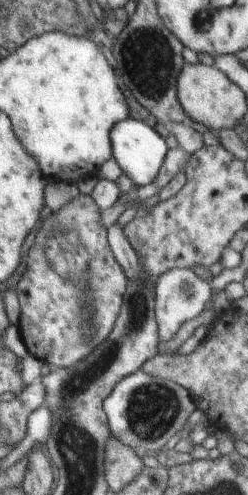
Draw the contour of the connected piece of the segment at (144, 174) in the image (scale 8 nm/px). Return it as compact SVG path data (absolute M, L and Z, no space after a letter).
M124 119L119 121L110 133L111 156L116 161L122 174L126 175L134 185L146 185L152 182L159 173L163 161L166 159L166 145L164 139L154 133L148 125L144 125L142 121L134 121L134 119Z

